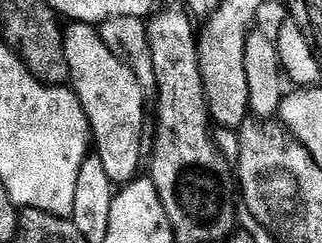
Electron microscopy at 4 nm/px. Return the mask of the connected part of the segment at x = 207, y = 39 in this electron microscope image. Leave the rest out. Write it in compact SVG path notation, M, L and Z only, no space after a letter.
M211 19L204 27L204 32L198 41L208 43L204 47L204 65L200 71L208 71L208 89L212 91L212 99L216 99L216 114L220 119L228 119L228 129L239 129L244 126L248 108L248 91L246 69L244 68L244 53L246 32L249 26L240 23L240 19Z

